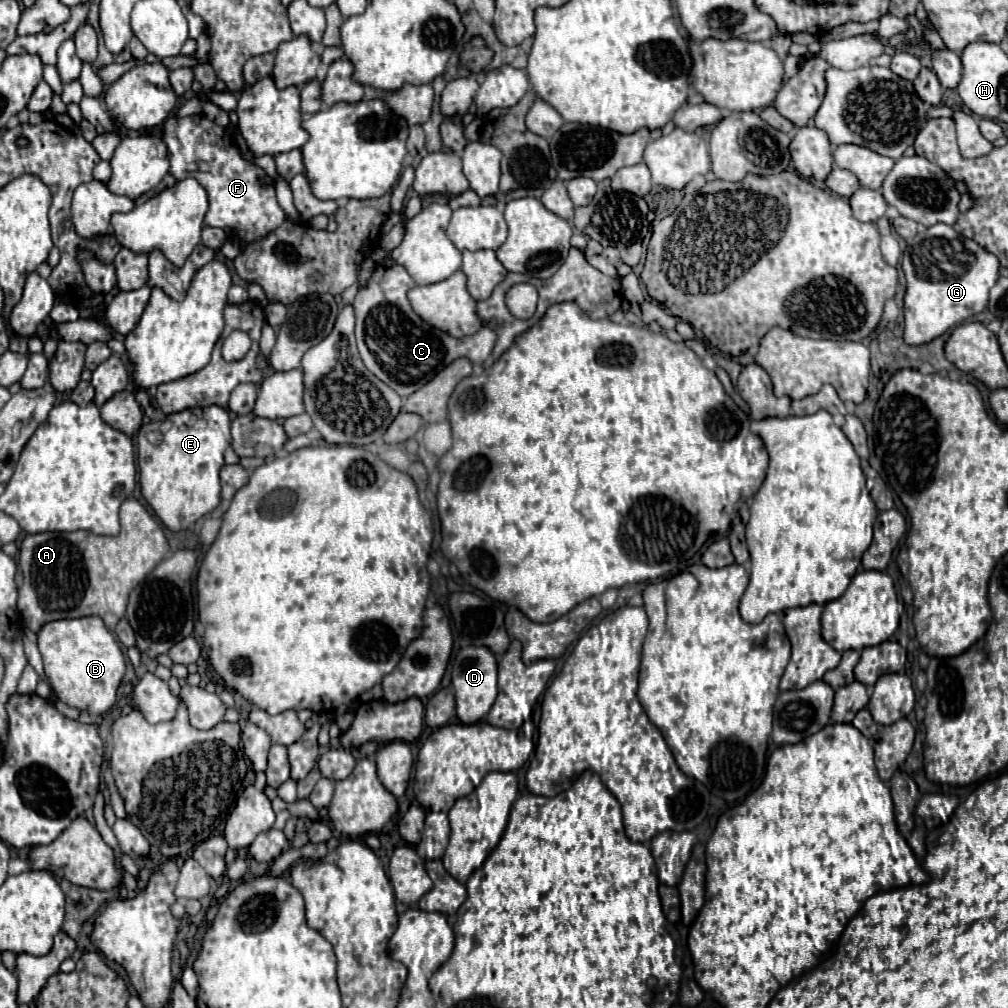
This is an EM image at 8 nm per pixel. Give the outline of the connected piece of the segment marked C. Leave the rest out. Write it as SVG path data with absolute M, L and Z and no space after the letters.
M385 259L377 265L369 285L357 291L353 301L355 307L355 337L357 349L365 363L365 367L387 383L401 399L413 395L419 387L429 383L443 367L459 357L467 357L471 363L483 363L493 347L495 347L495 331L489 327L481 327L477 333L455 339L425 321L413 311L407 291L413 289L417 283L413 277L391 259Z

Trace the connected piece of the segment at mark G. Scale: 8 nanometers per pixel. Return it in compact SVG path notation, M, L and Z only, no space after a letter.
M937 223L919 231L913 243L905 249L903 255L903 271L907 277L907 293L905 293L905 343L923 345L937 337L941 337L947 329L963 323L971 315L981 313L989 301L989 289L999 279L999 261L993 253L981 249L973 241L961 237L953 227L945 223Z

